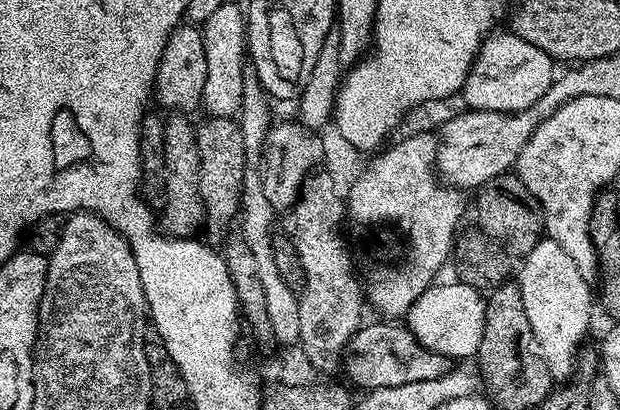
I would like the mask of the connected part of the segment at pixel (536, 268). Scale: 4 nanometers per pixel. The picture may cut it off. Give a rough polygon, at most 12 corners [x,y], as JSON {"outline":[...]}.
{"outline":[[542,237],[519,286],[554,380],[579,362],[593,319],[590,280]]}

